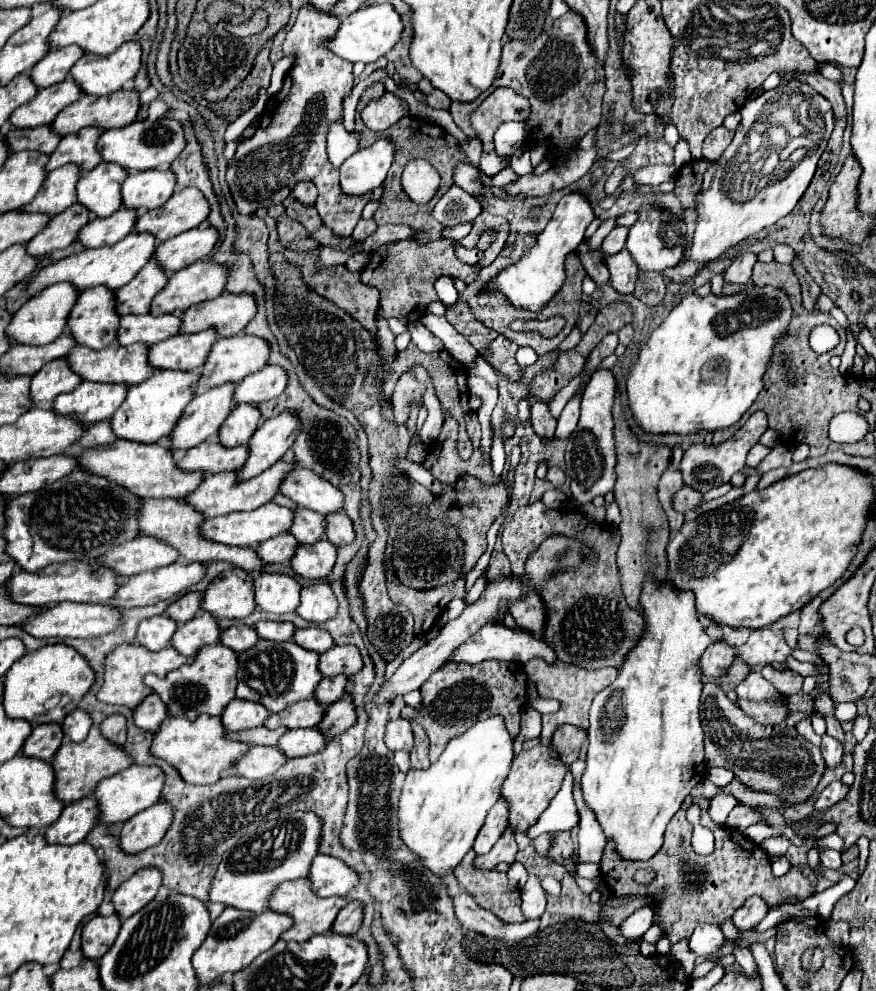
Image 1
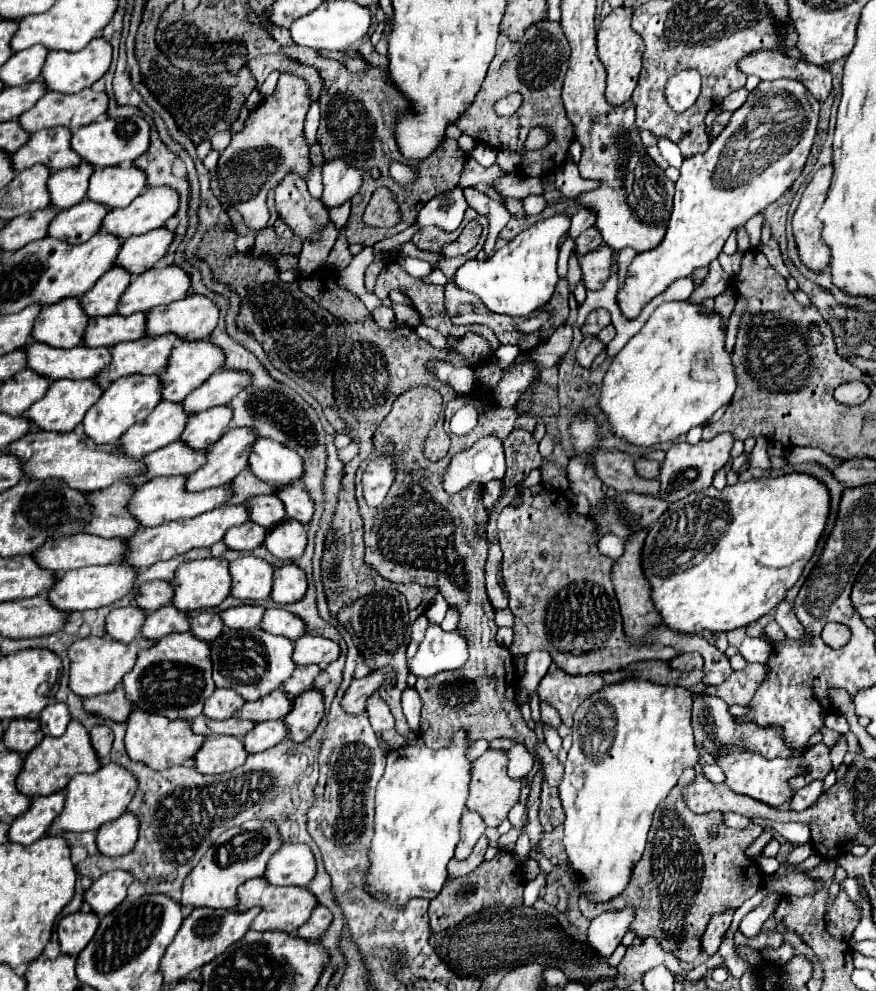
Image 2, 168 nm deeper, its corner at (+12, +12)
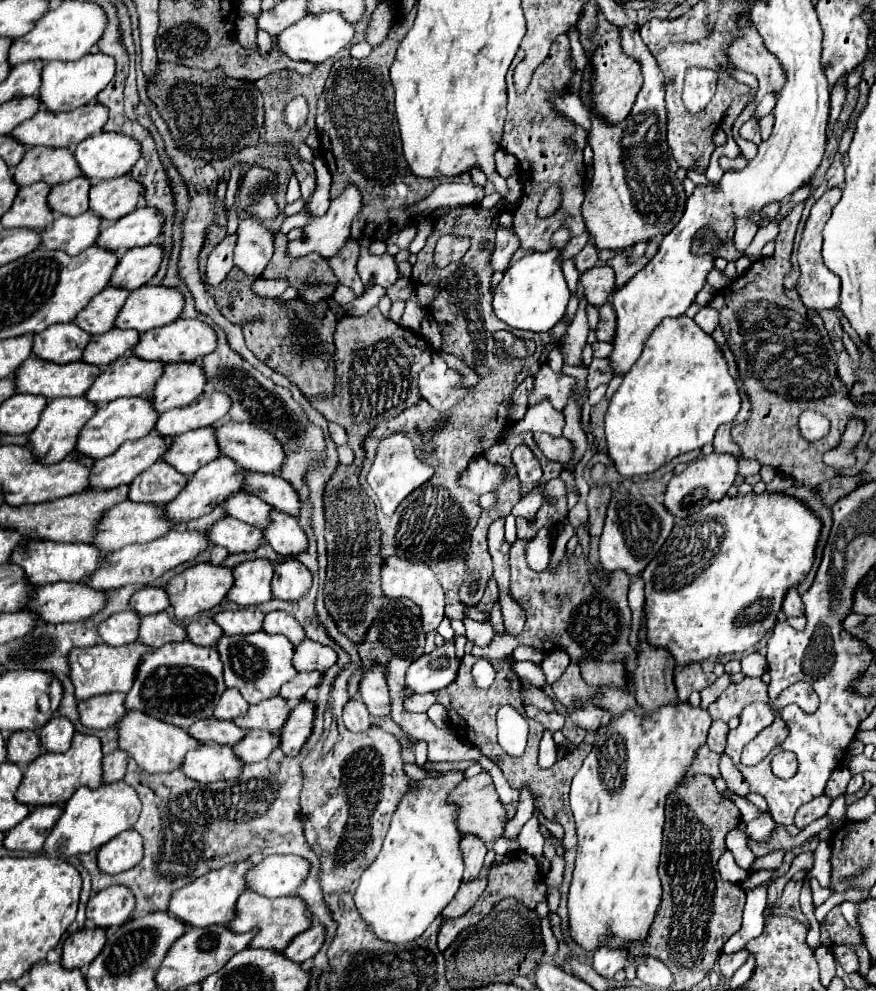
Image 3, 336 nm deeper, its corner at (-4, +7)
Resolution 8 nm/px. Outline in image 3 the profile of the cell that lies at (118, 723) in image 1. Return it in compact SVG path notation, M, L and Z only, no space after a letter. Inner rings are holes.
M114 749L112 753L108 753L102 761L102 769L104 769L104 783L112 783L112 781L120 781L126 773L126 761L128 761L128 753Z

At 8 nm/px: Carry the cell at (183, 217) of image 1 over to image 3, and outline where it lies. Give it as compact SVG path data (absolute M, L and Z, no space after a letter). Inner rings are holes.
M138 207L114 225L104 225L96 245L108 251L128 251L132 247L150 245L162 235L164 221L164 215L156 207Z

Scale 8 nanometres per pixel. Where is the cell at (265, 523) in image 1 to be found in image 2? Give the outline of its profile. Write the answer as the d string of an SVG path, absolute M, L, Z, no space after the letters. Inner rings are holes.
M238 504L238 506L214 508L196 518L176 520L176 522L160 524L156 528L138 528L130 538L124 540L126 548L128 548L128 552L124 554L124 564L132 564L134 568L150 568L152 564L156 564L160 560L170 560L192 548L210 548L214 542L224 538L228 528L232 528L236 524L244 524L246 520L248 520L248 510L242 504Z

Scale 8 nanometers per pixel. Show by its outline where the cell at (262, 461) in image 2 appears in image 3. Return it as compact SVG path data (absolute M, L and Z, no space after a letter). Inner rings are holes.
M224 423L218 427L222 455L232 457L240 467L256 473L278 475L286 463L286 453L272 433L248 423Z

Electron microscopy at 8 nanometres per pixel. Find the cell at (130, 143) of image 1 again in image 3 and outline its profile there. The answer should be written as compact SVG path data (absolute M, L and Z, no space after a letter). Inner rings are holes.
M100 131L84 139L74 157L88 179L114 179L130 173L132 165L140 159L140 141L126 133Z

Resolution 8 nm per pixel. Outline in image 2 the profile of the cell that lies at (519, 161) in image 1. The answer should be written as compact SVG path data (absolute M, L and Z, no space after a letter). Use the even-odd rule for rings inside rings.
M528 196L524 198L524 210L530 214L530 216L536 216L544 210L546 206L546 200L542 196Z

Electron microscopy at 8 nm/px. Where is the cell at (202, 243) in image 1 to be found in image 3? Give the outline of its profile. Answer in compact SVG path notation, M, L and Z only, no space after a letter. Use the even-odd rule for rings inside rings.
M158 243L136 247L126 251L120 257L120 263L112 275L110 285L124 287L124 289L138 289L148 283L160 269L164 257L164 249Z

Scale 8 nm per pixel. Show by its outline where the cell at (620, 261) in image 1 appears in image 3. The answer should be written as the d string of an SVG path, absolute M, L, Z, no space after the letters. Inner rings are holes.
M598 265L582 273L582 285L584 285L584 295L590 305L604 305L610 295L616 291L616 273L610 265Z

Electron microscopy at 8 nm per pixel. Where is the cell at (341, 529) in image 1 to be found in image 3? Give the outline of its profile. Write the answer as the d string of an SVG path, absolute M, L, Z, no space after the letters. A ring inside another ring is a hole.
M248 473L244 491L268 501L278 511L298 517L302 511L302 499L292 485L280 475L264 475L264 473Z

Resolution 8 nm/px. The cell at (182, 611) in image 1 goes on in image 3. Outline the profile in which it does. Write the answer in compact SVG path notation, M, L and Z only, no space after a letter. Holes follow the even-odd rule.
M144 587L132 595L132 609L142 617L162 613L168 607L170 607L170 599L166 589L162 587Z

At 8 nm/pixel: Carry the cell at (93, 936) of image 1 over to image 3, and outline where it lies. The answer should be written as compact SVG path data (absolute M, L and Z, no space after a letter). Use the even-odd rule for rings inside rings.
M84 927L84 929L72 933L64 941L62 965L66 969L88 967L94 961L94 957L102 951L104 943L106 943L106 929L102 929L102 927Z

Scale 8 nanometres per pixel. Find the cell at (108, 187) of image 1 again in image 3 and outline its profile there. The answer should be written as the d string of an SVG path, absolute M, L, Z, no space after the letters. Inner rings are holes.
M76 177L72 181L54 185L48 201L52 211L58 211L62 215L78 217L84 211L88 211L88 191L90 191L90 181L88 177Z

